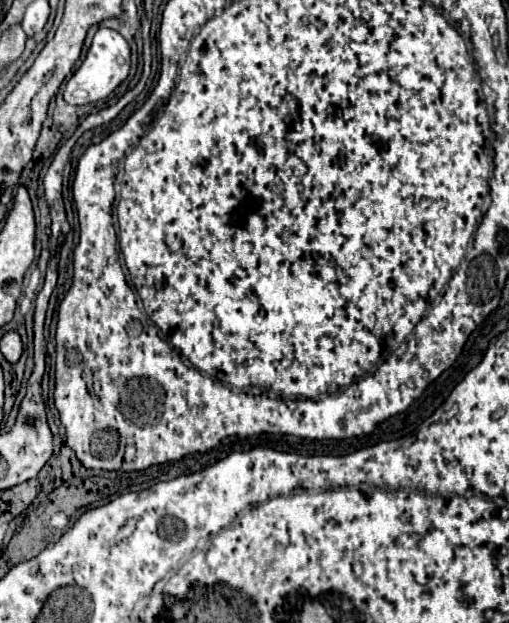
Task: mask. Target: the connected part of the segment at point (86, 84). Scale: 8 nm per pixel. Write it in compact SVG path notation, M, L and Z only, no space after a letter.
M100 27L92 39L92 47L88 49L86 59L72 75L72 79L66 83L64 101L70 105L86 105L86 103L100 101L108 97L128 77L128 71L130 71L130 47L126 39L114 29Z

